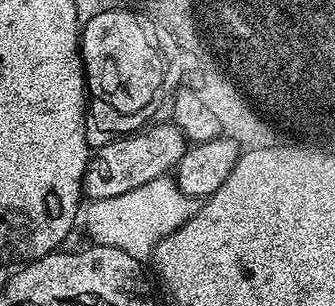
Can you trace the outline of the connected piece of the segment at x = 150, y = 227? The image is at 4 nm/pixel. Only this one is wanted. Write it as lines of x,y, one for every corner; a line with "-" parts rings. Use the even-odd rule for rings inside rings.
165,176
142,184
142,188
130,188
130,192
122,192
122,196
92,202
89,207
88,215
87,210
83,215
82,226
84,222
92,237
89,239
95,245
122,248
122,252
130,252
130,256
144,260
170,232
182,228
195,216
198,202
178,188
175,177

